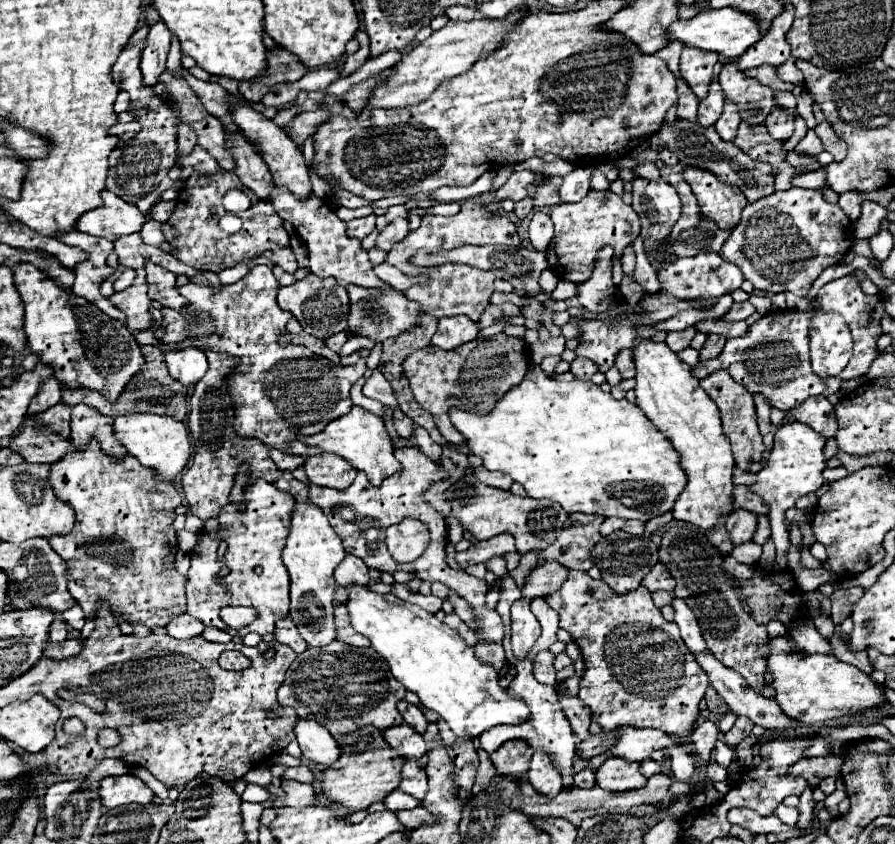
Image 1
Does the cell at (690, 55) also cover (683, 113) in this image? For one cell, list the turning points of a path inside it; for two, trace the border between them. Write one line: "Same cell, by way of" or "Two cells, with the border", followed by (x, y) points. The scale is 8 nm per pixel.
Two cells, with the border (682, 79), (685, 80), (685, 82), (687, 82), (687, 84), (691, 87), (691, 90), (695, 93), (695, 96), (697, 96), (697, 98), (700, 101)

